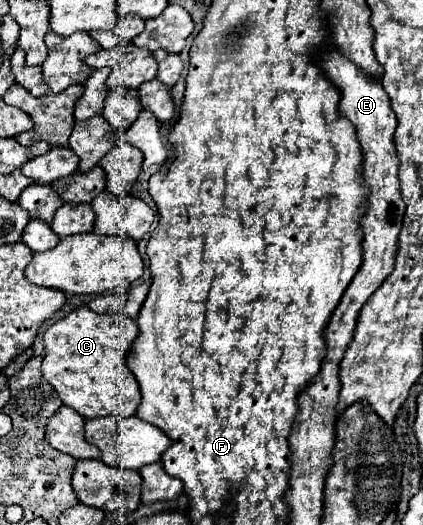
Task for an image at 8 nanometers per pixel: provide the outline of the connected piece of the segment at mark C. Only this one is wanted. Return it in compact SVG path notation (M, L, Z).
M80 307L46 329L42 375L54 387L64 405L72 407L84 419L106 415L130 417L140 405L140 387L126 365L126 355L138 333L140 329L136 321L126 315L98 315L88 307Z

